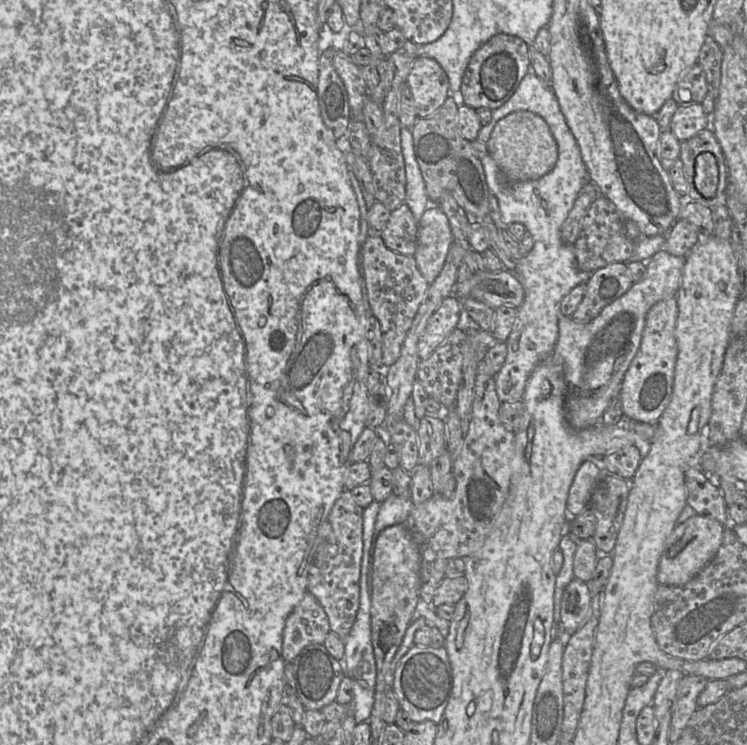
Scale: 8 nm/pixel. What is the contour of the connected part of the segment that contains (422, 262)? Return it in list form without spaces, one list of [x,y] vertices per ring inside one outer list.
[[[431,203],[418,223],[417,267],[431,285],[440,274],[454,237],[449,220],[437,203]]]

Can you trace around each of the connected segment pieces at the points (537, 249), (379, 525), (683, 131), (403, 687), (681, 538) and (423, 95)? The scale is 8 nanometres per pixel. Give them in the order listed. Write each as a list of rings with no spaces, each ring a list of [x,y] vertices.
[[[529,71],[513,95],[503,105],[491,111],[492,119],[481,127],[477,140],[486,144],[495,124],[516,111],[530,111],[545,120],[557,144],[558,159],[552,171],[536,180],[510,182],[490,155],[480,158],[488,187],[498,200],[501,221],[507,226],[515,222],[523,224],[533,239],[532,250],[516,262],[512,272],[523,286],[524,301],[518,307],[512,331],[506,340],[505,362],[495,376],[496,391],[501,403],[523,399],[530,375],[540,363],[551,358],[554,351],[559,334],[558,319],[562,314],[562,299],[574,287],[586,283],[593,273],[578,268],[574,245],[567,245],[561,240],[561,225],[581,189],[590,181],[577,142],[551,88]]]
[[[392,494],[384,502],[382,502],[375,523],[373,536],[374,543],[380,533],[386,528],[396,524],[406,524],[413,507],[414,504],[410,495],[397,496]]]
[[[701,103],[678,106],[671,118],[669,130],[680,141],[686,141],[701,130],[710,128],[711,116],[706,114]]]
[[[412,646],[409,651],[401,658],[395,670],[392,690],[399,703],[400,709],[407,714],[409,719],[414,723],[432,721],[438,724],[444,714],[449,701],[450,692],[452,689],[452,669],[447,654],[446,648],[439,647],[419,647]]]
[[[695,514],[679,523],[667,538],[661,554],[657,581],[661,585],[684,585],[699,574],[719,550],[724,536],[724,525],[714,518]]]
[[[417,57],[407,76],[418,118],[433,115],[451,94],[449,79],[433,58]]]

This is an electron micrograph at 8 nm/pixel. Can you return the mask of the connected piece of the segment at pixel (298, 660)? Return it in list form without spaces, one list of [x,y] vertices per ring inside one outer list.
[[[323,644],[306,646],[289,664],[292,665],[296,696],[305,710],[320,710],[336,701],[338,689],[344,675],[339,661],[329,654]]]

